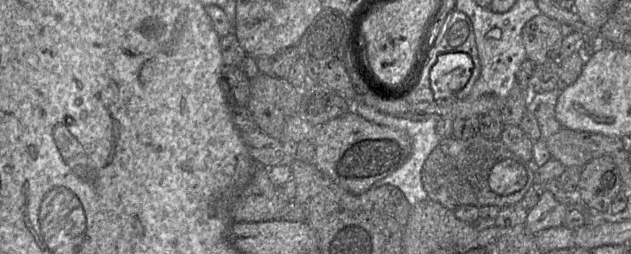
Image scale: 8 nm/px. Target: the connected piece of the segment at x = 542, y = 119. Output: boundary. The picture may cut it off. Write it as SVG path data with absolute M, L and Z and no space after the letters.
M557 90L548 93L531 93L529 96L527 111L535 116L542 140L548 139L562 128L555 117L558 97L559 91Z

